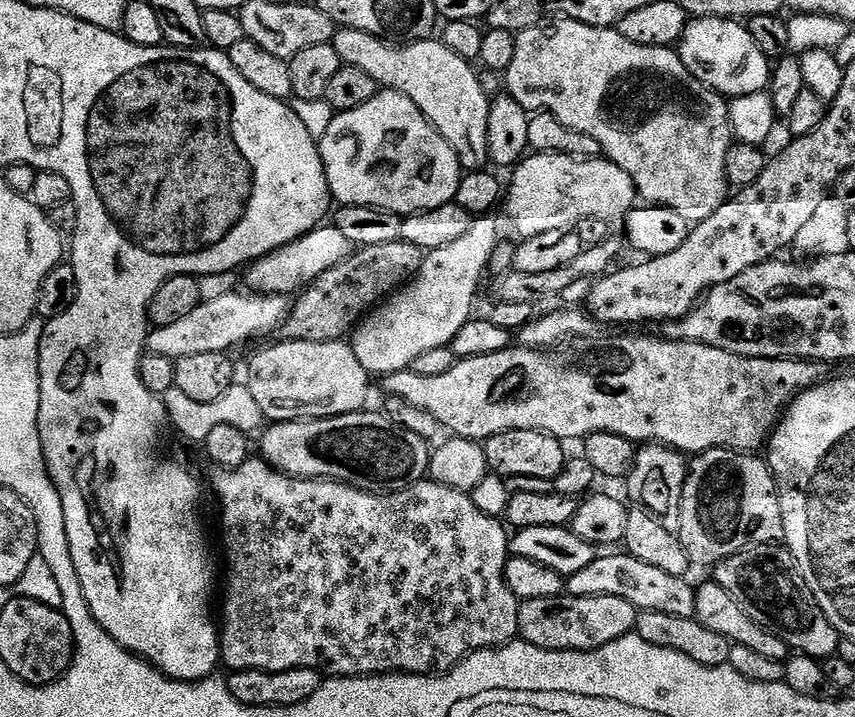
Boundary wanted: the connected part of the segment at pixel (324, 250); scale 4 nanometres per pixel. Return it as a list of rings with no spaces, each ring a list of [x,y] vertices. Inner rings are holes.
[[[335,226],[315,228],[308,235],[299,236],[297,240],[275,248],[273,252],[267,252],[265,256],[247,265],[247,287],[253,292],[262,292],[265,296],[291,297],[307,288],[308,285],[316,283],[318,277],[326,274],[326,270],[347,260],[353,251],[354,246],[350,238],[346,238],[342,230],[338,230]]]

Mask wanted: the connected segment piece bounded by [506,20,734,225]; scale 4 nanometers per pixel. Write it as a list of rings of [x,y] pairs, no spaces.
[[[558,20],[547,26],[531,28],[517,35],[514,62],[510,62],[506,79],[508,79],[507,95],[513,96],[523,108],[528,109],[529,113],[547,111],[554,118],[558,118],[558,122],[562,122],[562,126],[590,134],[590,138],[594,138],[594,142],[598,142],[601,153],[619,168],[626,170],[626,174],[630,174],[641,201],[652,206],[674,210],[678,214],[682,214],[682,218],[697,225],[713,216],[729,199],[730,185],[726,174],[726,156],[734,143],[732,123],[728,113],[729,101],[713,88],[708,88],[702,82],[698,82],[698,78],[694,78],[694,74],[690,74],[690,70],[686,70],[679,51],[675,47],[638,46],[638,42],[629,42],[628,39],[622,38],[622,34],[616,28],[595,28],[573,20]]]

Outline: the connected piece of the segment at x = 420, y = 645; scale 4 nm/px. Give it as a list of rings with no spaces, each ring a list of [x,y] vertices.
[[[249,458],[246,462],[242,462],[242,466],[221,468],[213,471],[213,473],[212,492],[216,495],[217,502],[220,503],[220,532],[224,535],[224,556],[228,559],[228,577],[224,580],[224,621],[221,619],[218,624],[220,658],[225,669],[228,667],[228,670],[232,672],[249,672],[250,670],[285,672],[295,668],[309,668],[328,678],[337,676],[383,676],[394,672],[407,672],[409,676],[431,676],[452,671],[471,652],[481,652],[487,648],[500,648],[503,644],[510,644],[519,637],[518,610],[522,601],[508,589],[504,581],[504,567],[510,555],[509,529],[497,517],[482,514],[482,510],[478,510],[478,506],[474,506],[469,493],[459,492],[450,486],[436,484],[430,478],[425,478],[418,484],[412,484],[405,492],[389,492],[387,494],[363,492],[357,488],[351,488],[348,484],[340,484],[336,480],[301,480],[299,476],[288,476],[286,473],[278,471],[277,468],[273,468],[263,458]]]

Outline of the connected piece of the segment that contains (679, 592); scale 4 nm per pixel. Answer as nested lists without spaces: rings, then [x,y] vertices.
[[[612,554],[597,555],[596,560],[586,566],[586,570],[578,570],[578,574],[567,577],[567,595],[626,598],[626,602],[630,602],[640,612],[674,614],[678,618],[695,617],[696,588],[688,585],[689,581],[685,577],[666,574],[627,554],[608,555]]]

